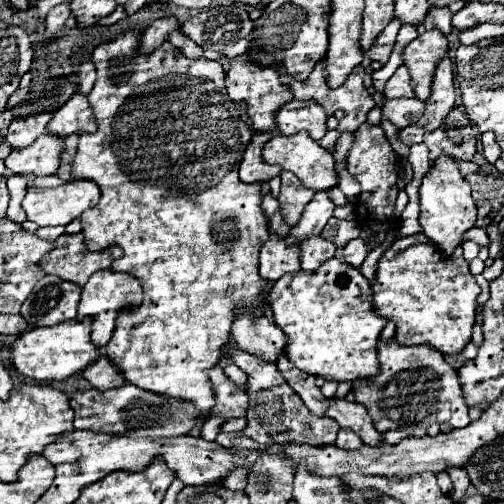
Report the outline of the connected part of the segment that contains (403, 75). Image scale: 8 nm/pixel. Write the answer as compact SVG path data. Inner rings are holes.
M399 66L395 70L395 74L387 80L385 90L383 90L385 98L401 98L401 96L415 96L413 88L409 84L409 72L405 66Z

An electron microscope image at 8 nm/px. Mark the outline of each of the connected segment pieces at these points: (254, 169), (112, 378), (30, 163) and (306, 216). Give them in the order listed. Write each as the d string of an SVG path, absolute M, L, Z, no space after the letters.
M263 132L263 134L253 134L249 148L245 148L243 162L239 166L239 178L241 182L265 182L273 176L281 174L281 166L271 166L263 162L261 158L261 148L267 140L271 140L277 132Z
M101 354L101 358L97 362L93 362L93 366L89 366L89 370L83 370L81 374L97 390L109 390L109 388L129 384L129 382L125 382L125 376L117 370L117 366L105 354Z
M41 134L31 146L11 150L5 166L15 174L55 174L63 154L63 140L65 138L57 138L53 134Z
M317 190L313 200L305 206L305 212L299 220L299 224L295 228L291 228L289 232L289 242L301 242L307 236L319 234L323 230L323 226L327 224L327 220L333 216L335 204L329 198L329 190Z

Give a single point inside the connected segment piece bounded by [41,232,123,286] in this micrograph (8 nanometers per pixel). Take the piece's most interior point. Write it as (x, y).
(70, 260)

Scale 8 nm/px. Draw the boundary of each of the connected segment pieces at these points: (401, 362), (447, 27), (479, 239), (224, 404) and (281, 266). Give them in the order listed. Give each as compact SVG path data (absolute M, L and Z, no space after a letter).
M379 340L377 346L379 346L377 358L379 358L381 372L375 378L359 378L355 382L357 384L355 400L367 408L367 412L375 424L379 420L387 420L385 422L387 426L399 426L399 428L411 426L411 424L443 424L443 422L447 422L453 428L463 428L469 424L469 416L467 416L469 408L465 406L463 390L457 380L457 372L445 362L441 352L437 352L435 348L431 348L427 344L407 348L407 346L397 344L395 340L389 340L389 342Z
M433 8L433 10L429 10L429 14L425 16L425 22L423 22L423 26L427 28L427 30L433 30L433 28L437 28L437 30L441 30L443 34L449 34L451 32L451 10L449 8Z
M471 228L469 232L465 232L465 240L473 240L473 242L477 242L479 246L487 246L487 244L489 244L489 236L487 236L487 232L481 230L481 228Z
M219 366L209 370L209 380L213 382L213 396L215 396L213 414L209 414L209 418L245 416L245 410L243 410L247 404L245 388L237 388L231 380L227 380L223 374L223 368L219 368Z
M269 234L269 240L261 246L259 250L259 274L265 280L279 280L283 274L291 274L291 272L299 272L299 246L289 246L287 236L279 238L275 234Z

